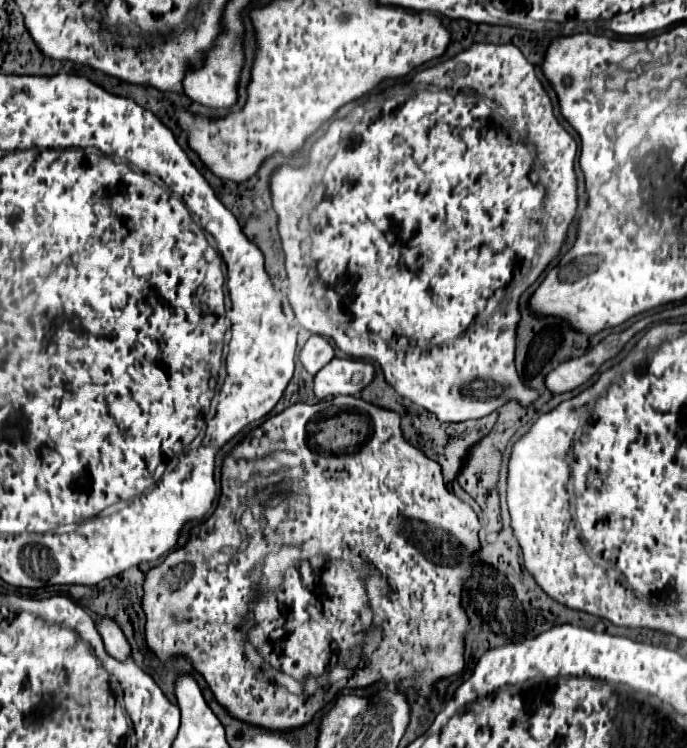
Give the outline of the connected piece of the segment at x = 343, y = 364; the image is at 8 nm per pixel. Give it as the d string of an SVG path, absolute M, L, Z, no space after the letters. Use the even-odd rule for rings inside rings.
M333 358L327 366L323 366L315 374L315 394L317 398L333 398L339 394L357 396L367 384L371 384L373 378L375 378L375 366L371 362L353 360L353 358ZM353 372L365 374L361 386L349 384Z

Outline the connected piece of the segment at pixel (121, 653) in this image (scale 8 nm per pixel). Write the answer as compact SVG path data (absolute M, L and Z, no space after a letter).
M101 618L101 620L97 622L97 630L99 630L99 634L101 634L103 642L105 642L105 650L107 650L115 660L123 662L123 660L127 660L127 658L131 656L131 646L129 646L127 638L123 636L121 628L119 628L113 620Z

